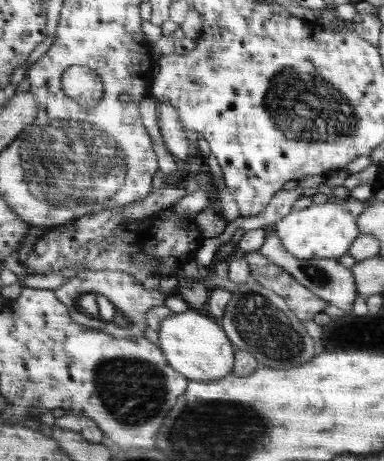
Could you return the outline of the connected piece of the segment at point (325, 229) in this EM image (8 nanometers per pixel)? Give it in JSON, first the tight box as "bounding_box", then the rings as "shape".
{"bounding_box":[272,203,360,259],"shape":[[[339,203],[312,204],[305,209],[292,209],[272,229],[286,250],[299,259],[340,258],[350,251],[351,245],[360,236],[358,221]]]}

